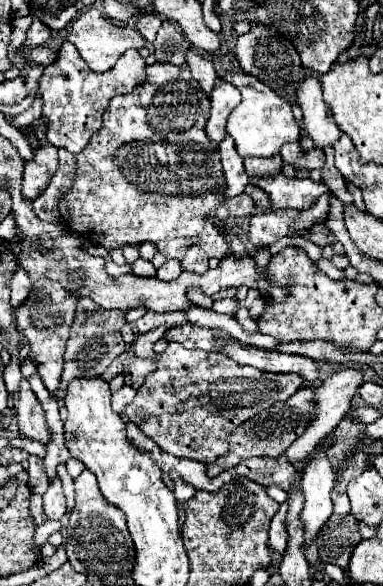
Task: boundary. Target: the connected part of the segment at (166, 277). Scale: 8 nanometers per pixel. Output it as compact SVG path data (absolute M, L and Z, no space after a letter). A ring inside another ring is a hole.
M167 259L159 269L157 269L157 277L161 279L161 281L173 281L173 279L177 279L181 275L181 265L179 265L179 261L175 261L175 259Z

